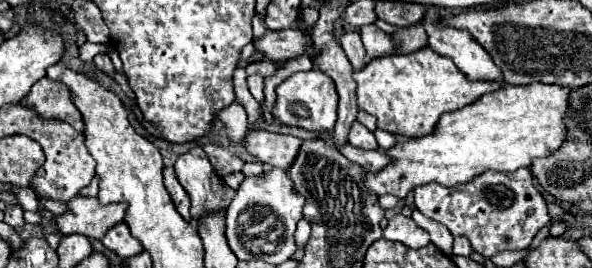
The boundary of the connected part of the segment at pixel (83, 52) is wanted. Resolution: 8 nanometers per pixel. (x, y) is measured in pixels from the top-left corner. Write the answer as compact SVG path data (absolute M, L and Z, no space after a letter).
M86 41L86 43L80 47L80 57L82 57L82 61L92 61L94 55L98 55L98 53L108 53L108 51L110 51L110 49L108 49L108 45L104 45L104 43L92 45L90 41Z

